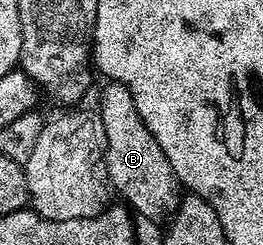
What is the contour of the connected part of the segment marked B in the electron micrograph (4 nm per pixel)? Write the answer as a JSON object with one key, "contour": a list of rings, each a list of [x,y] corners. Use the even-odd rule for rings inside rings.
{"contour":[[[104,84],[103,98],[99,101],[97,112],[108,136],[108,179],[110,188],[123,193],[122,200],[136,214],[143,214],[154,219],[161,218],[163,212],[174,210],[177,204],[175,189],[177,182],[173,167],[169,167],[169,159],[165,159],[165,151],[153,139],[149,127],[141,119],[129,91],[124,85]]]}

